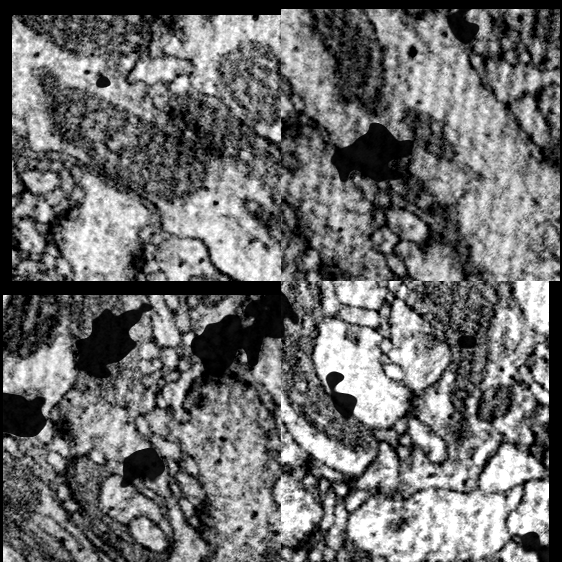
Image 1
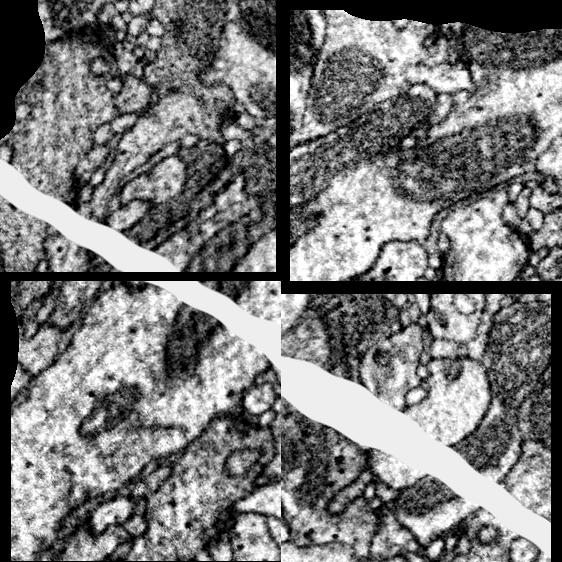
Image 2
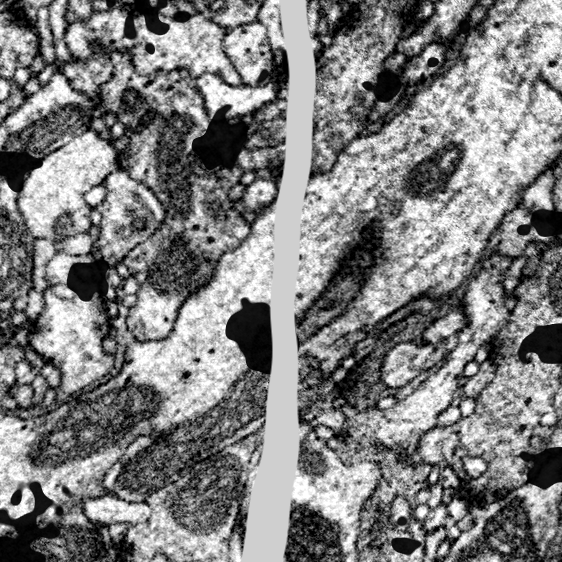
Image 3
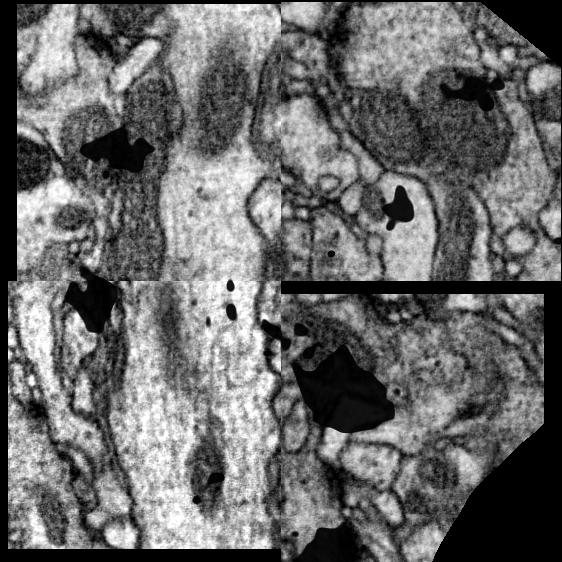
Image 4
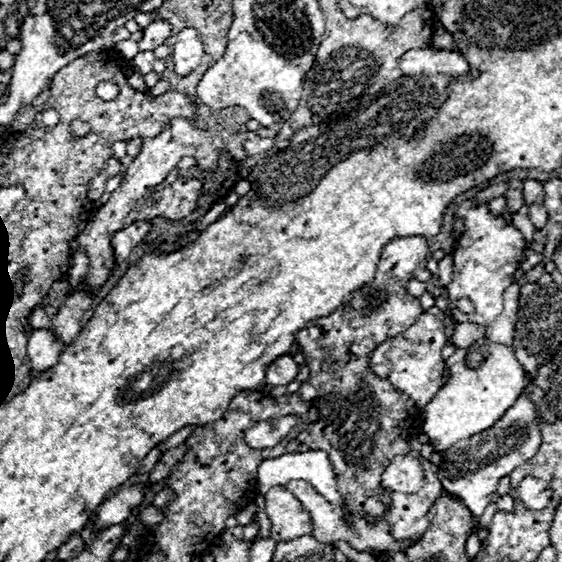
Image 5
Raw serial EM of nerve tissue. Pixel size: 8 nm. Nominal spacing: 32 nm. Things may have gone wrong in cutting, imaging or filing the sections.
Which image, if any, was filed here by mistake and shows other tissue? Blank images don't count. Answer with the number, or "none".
none

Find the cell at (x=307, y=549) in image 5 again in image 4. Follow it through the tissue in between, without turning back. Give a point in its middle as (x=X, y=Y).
(x=426, y=488)

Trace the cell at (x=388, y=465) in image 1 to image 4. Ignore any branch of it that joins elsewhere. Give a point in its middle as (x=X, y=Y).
(x=462, y=329)

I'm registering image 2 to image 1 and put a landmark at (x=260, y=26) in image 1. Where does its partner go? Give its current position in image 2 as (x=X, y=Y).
(x=346, y=28)

